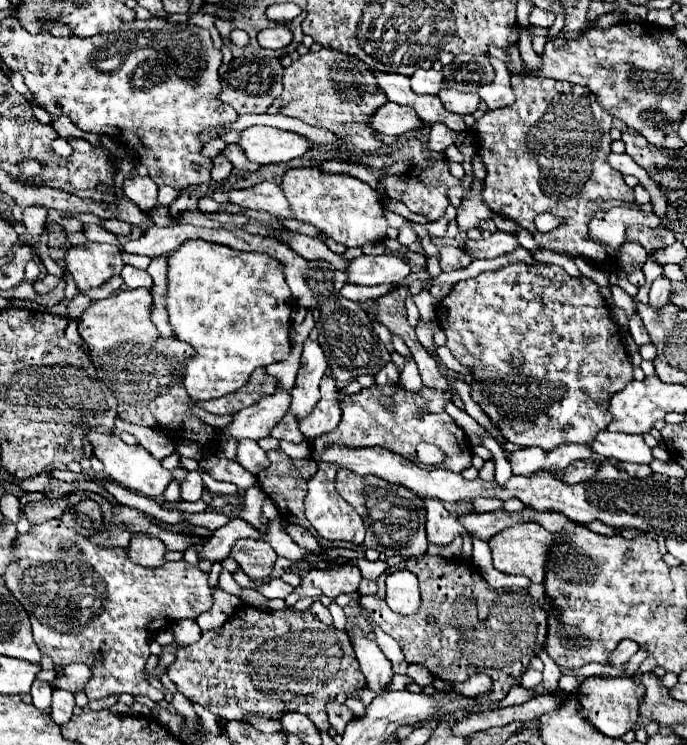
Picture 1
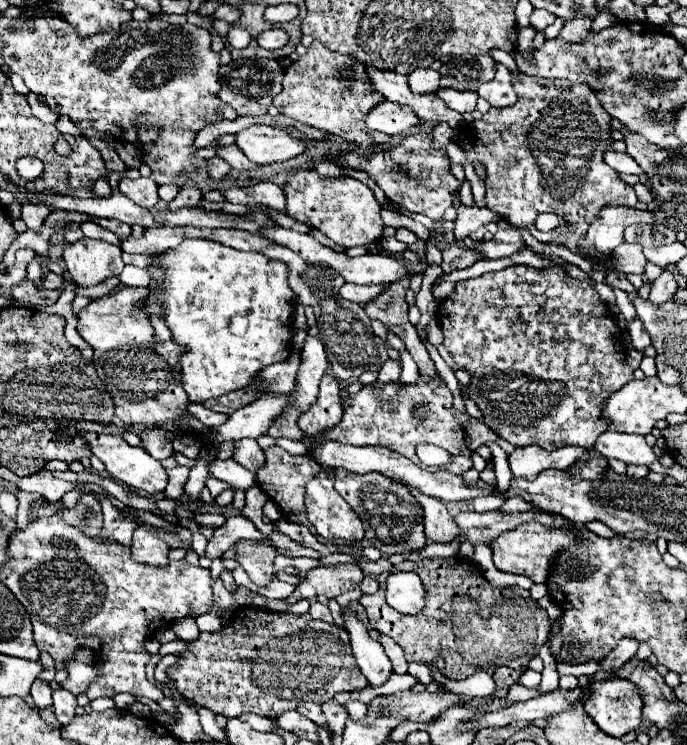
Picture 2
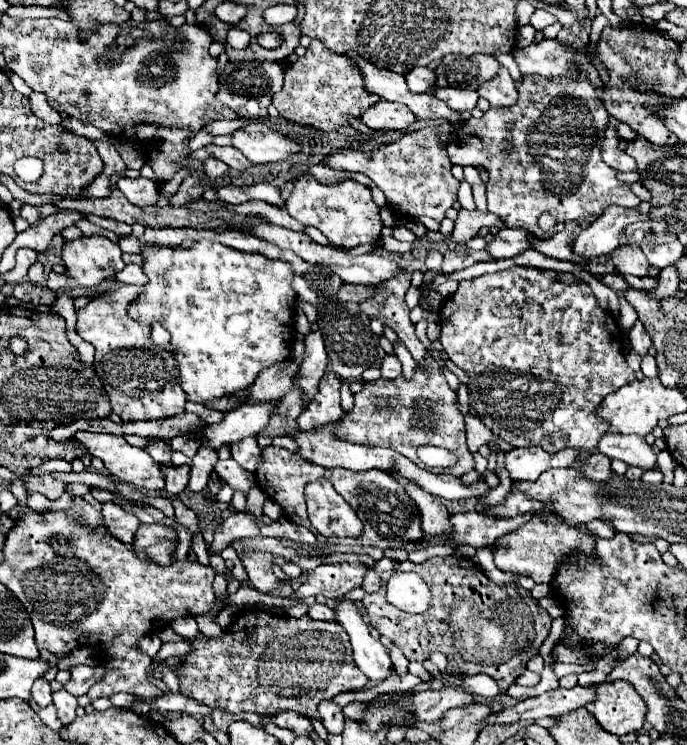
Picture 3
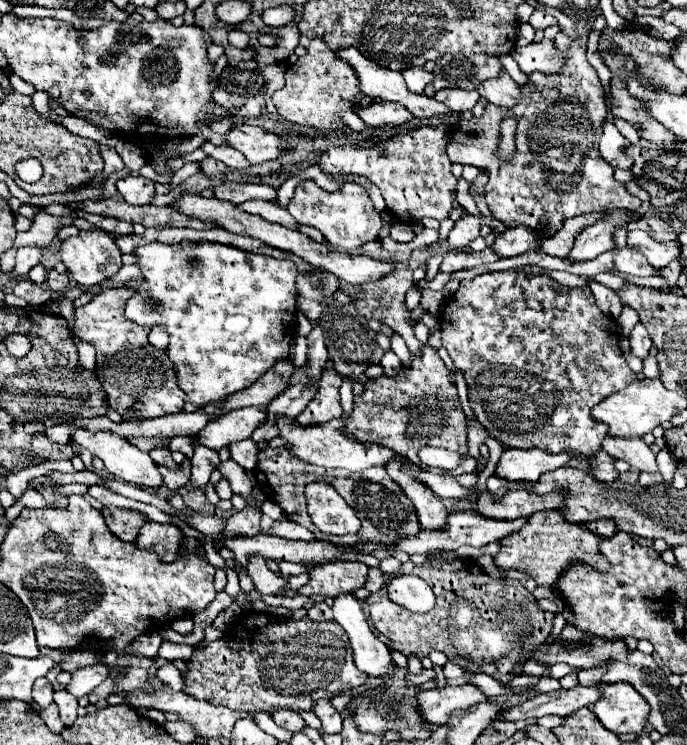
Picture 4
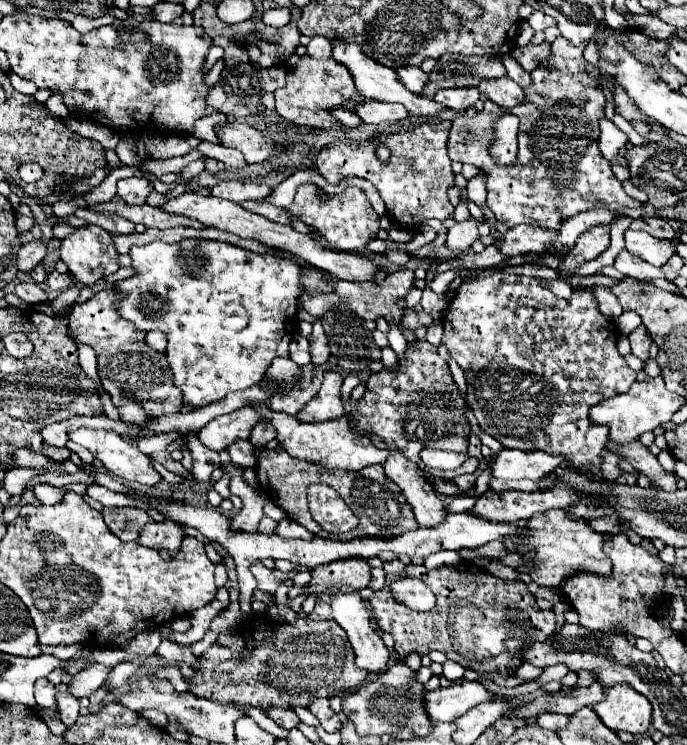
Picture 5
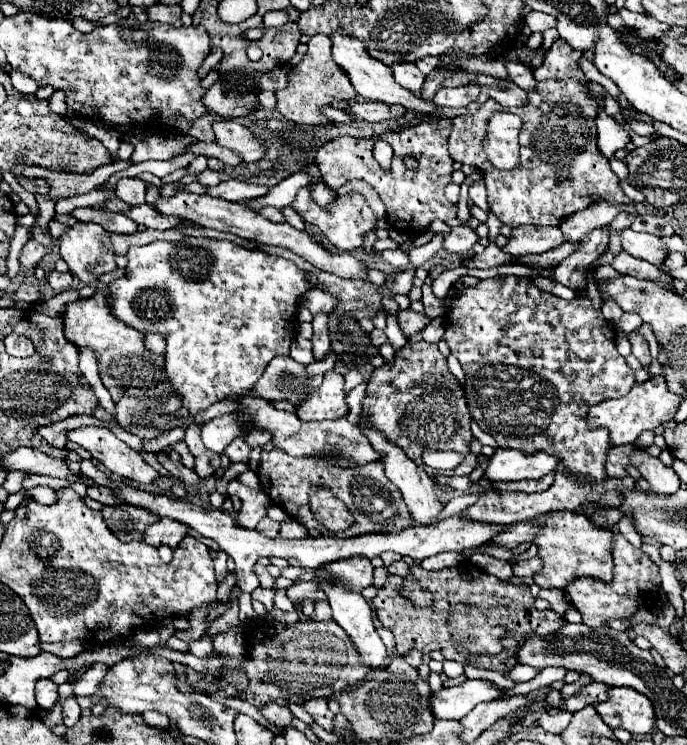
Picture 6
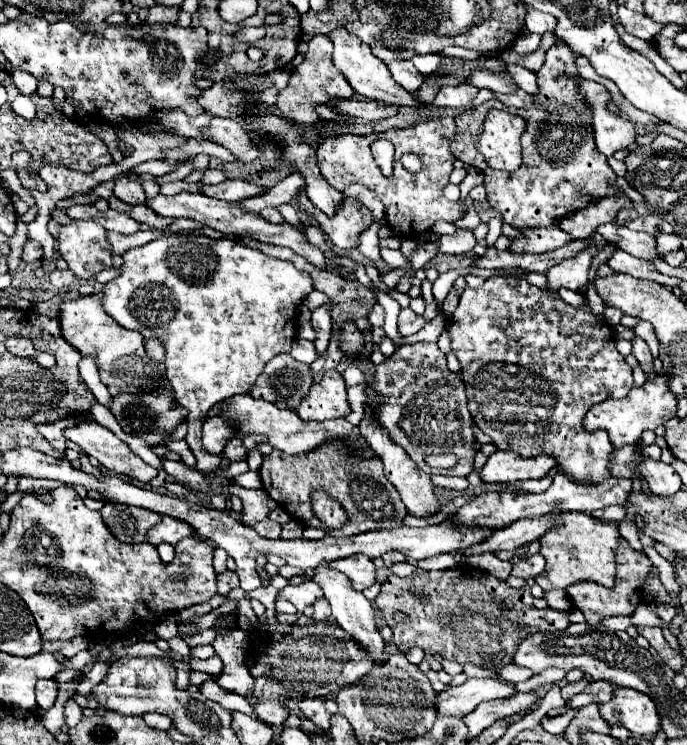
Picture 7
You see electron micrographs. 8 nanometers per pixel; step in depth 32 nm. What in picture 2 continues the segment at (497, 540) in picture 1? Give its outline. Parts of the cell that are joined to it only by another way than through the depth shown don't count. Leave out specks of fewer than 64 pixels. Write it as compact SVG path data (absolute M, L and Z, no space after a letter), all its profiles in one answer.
M530 520L526 524L516 526L510 532L504 532L500 538L496 538L490 548L494 552L494 564L502 572L512 574L524 574L534 582L548 582L554 560L558 552L578 544L578 532L574 528L548 528L540 524L538 520Z

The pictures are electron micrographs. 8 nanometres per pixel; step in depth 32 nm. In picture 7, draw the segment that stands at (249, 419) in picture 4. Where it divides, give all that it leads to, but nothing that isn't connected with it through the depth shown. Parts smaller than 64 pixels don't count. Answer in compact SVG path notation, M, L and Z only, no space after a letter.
M220 416L208 418L202 426L202 446L210 454L220 454L224 444L228 444L228 436L234 436L234 432L228 428L228 422Z

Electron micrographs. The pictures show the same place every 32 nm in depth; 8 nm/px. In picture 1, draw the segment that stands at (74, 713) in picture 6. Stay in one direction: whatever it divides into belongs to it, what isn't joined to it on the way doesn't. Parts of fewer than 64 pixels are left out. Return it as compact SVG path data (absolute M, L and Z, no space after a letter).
M54 690L54 696L52 696L52 712L50 716L54 718L56 724L66 724L72 716L74 716L74 694L68 692L68 690Z

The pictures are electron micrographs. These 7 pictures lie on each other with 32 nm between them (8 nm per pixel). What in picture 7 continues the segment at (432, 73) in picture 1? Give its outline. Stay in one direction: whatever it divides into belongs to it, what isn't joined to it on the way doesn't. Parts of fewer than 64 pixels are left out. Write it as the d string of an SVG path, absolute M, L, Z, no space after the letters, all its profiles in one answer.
M394 60L394 62L388 64L388 70L394 76L394 80L402 88L406 88L410 92L418 90L420 84L422 84L422 76L420 76L420 72L414 68L414 64L410 60Z

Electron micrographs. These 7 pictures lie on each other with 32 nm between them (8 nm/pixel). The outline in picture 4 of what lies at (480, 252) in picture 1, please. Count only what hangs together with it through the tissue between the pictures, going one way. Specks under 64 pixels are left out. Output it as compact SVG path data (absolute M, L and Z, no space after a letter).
M516 226L506 230L504 234L498 234L492 248L502 258L518 256L528 250L540 250L540 244L548 238L544 230L534 230L528 226Z

